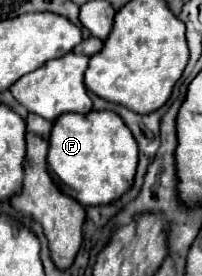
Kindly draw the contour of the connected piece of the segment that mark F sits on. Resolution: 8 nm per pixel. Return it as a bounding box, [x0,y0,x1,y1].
[47,110,137,206]

